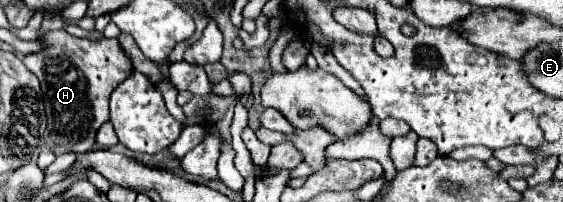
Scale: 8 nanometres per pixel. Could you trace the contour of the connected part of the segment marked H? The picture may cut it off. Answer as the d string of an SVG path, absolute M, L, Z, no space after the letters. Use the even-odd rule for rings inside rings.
M55 30L47 32L43 40L47 42L47 48L37 54L23 56L23 62L41 82L47 110L47 126L51 130L53 142L63 150L79 154L89 152L93 148L97 130L109 120L111 90L115 90L115 86L123 82L123 78L127 78L133 72L133 68L145 72L153 82L165 80L159 66L143 56L143 52L131 36L119 36L119 40L89 40L75 38L65 30ZM123 50L131 56L131 60Z

